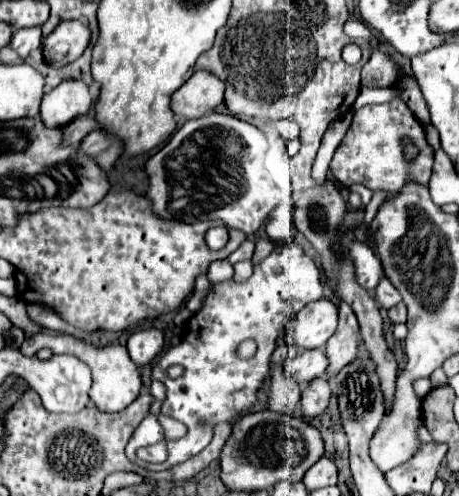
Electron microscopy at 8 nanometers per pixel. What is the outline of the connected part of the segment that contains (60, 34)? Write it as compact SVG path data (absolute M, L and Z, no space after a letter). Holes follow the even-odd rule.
M63 21L53 29L53 33L49 37L43 39L43 55L49 65L63 67L63 65L75 61L77 57L81 57L81 53L89 45L89 39L91 39L91 31L85 23ZM59 45L65 45L65 47L59 47Z

